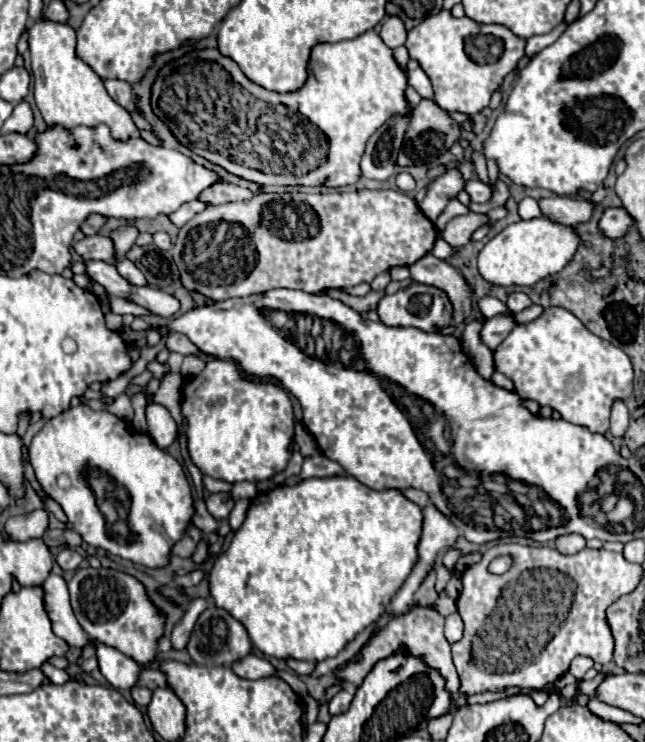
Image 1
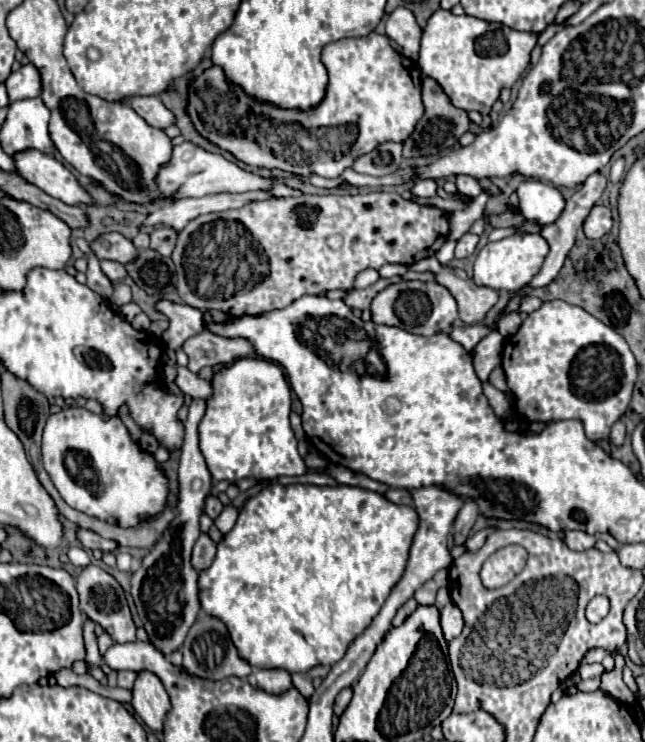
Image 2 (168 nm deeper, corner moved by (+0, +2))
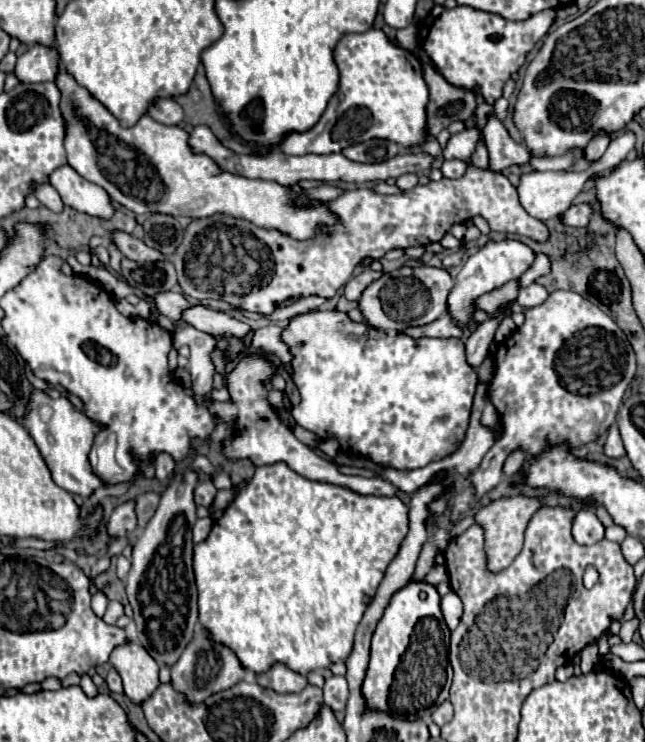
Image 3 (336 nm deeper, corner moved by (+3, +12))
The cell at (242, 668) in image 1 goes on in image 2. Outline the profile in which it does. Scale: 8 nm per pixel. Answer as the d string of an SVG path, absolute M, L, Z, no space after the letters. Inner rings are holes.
M254 668L252 674L246 678L252 686L258 686L260 690L272 692L272 694L280 694L288 688L292 688L292 680L290 680L290 672L282 670L282 668Z

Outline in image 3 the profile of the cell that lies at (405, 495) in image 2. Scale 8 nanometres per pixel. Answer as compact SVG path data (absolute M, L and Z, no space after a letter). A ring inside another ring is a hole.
M245 356L243 360L239 360L237 368L225 376L233 402L229 402L229 404L227 402L211 402L209 404L209 412L219 416L221 420L225 420L237 432L237 436L233 436L231 440L227 440L223 444L225 454L229 458L249 458L255 466L285 462L285 464L289 464L291 470L299 472L301 476L305 476L309 480L343 486L343 488L349 488L349 490L363 494L363 496L369 496L369 494L395 496L397 488L391 482L387 482L379 476L377 478L363 478L363 476L341 474L339 466L333 460L323 458L323 456L315 454L309 446L301 444L295 438L295 434L285 424L281 424L277 414L271 410L269 402L267 402L267 388L263 386L263 380L267 380L267 378L269 378L273 388L277 388L277 390L285 388L285 380L281 376L273 376L271 362L267 362L265 358L259 358L259 356Z

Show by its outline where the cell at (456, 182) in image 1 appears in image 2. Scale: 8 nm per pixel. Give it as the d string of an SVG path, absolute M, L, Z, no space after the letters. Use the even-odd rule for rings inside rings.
M426 178L426 180L418 180L418 182L414 184L412 194L414 194L414 196L422 196L422 198L434 198L434 196L436 196L436 190L438 190L436 180Z

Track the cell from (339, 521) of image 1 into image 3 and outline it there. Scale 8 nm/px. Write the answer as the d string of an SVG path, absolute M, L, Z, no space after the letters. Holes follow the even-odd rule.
M285 462L259 466L251 478L251 482L225 508L223 516L213 522L213 528L211 528L207 540L195 544L195 548L193 548L193 552L195 552L193 554L193 572L195 572L195 580L197 580L197 592L199 592L199 622L201 622L201 626L209 632L209 638L213 642L223 644L231 652L235 652L241 666L255 674L263 674L275 662L281 662L281 664L289 666L291 670L307 676L313 670L329 668L331 664L345 660L351 654L357 624L363 618L367 604L373 600L379 582L385 576L387 566L395 558L395 552L399 550L399 544L403 542L403 536L407 536L407 520L409 520L407 506L397 496L391 496L391 498L361 496L343 486L313 482L313 480L307 480L301 474L293 472Z

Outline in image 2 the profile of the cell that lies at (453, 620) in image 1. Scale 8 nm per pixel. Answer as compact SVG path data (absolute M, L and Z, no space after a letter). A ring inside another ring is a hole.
M446 604L440 610L440 622L442 622L442 632L444 632L446 642L450 642L452 638L456 638L462 632L462 626L464 626L462 612L454 604Z

